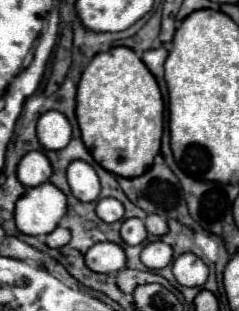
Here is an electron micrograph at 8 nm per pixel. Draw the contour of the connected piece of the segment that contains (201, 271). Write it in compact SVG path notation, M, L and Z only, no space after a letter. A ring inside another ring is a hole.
M183 253L173 261L173 275L183 287L203 287L207 273L207 265L193 253Z

